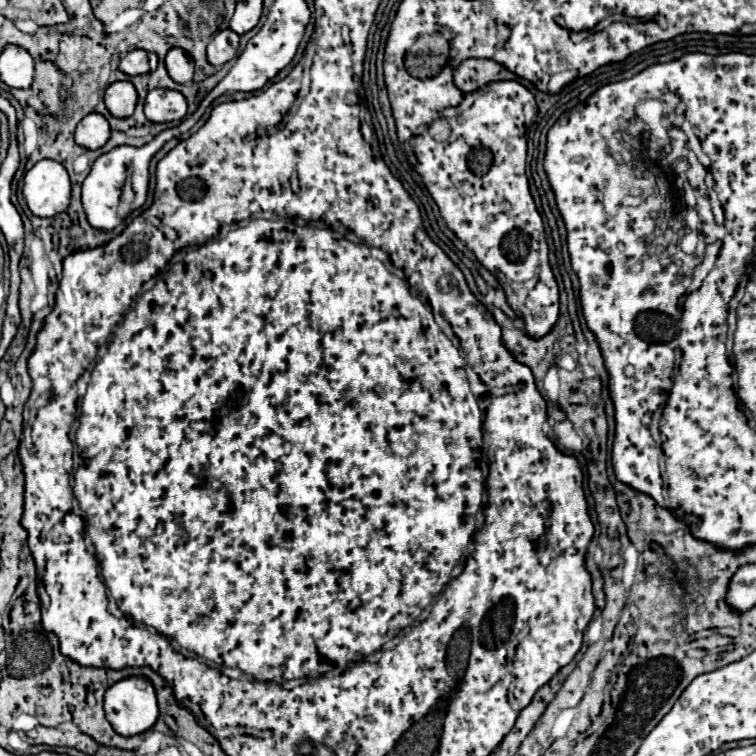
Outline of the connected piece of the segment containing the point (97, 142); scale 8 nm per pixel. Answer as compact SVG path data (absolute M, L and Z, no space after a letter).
M100 113L86 115L76 127L76 143L84 149L100 149L110 139L110 125Z

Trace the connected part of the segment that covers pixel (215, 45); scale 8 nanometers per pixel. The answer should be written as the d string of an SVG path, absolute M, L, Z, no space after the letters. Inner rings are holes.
M230 29L220 31L208 45L208 63L214 67L224 65L238 53L238 35Z

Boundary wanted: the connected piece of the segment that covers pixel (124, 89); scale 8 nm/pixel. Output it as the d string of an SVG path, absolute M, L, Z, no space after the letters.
M116 81L106 89L104 103L112 117L130 117L136 105L136 89L130 81Z

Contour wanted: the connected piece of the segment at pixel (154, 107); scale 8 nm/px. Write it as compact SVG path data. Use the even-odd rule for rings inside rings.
M152 89L146 97L144 113L152 123L180 121L186 115L186 99L180 91Z

